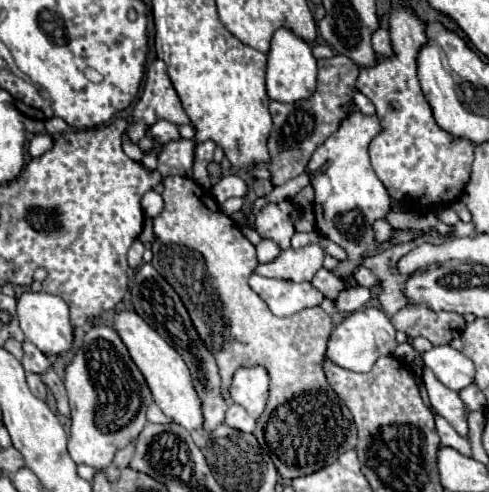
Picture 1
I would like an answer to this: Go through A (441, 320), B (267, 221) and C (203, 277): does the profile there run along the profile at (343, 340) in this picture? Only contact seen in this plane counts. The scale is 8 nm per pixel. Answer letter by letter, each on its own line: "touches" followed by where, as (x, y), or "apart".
A: touches (392, 324)
B: apart
C: touches (327, 341)

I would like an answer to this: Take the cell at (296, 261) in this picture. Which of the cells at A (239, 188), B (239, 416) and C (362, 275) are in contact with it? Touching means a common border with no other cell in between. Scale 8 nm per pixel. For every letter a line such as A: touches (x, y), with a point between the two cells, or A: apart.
A: apart
B: apart
C: apart

